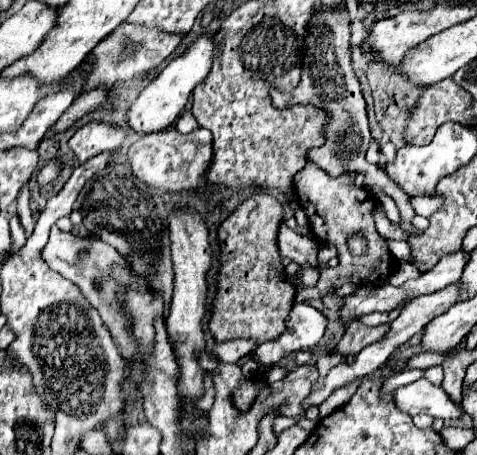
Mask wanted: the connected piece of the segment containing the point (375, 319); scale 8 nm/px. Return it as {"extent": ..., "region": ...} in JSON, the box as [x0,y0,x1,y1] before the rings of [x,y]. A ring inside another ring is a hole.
{"extent":[361,306,403,326],"region":[[[399,306],[399,308],[393,308],[391,312],[371,312],[369,316],[365,316],[365,318],[361,318],[361,322],[365,322],[367,326],[379,326],[379,324],[385,324],[385,322],[391,322],[399,312],[401,312],[401,308],[403,306]]]}

